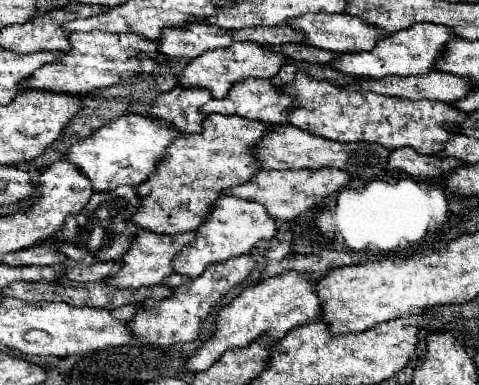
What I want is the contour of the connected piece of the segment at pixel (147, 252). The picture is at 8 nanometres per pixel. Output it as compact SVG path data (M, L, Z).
M139 229L139 233L135 235L131 247L119 259L121 269L117 273L113 273L111 277L107 277L105 283L113 285L113 287L121 287L121 289L139 289L139 287L157 285L165 277L169 277L173 273L173 269L171 269L173 257L185 245L189 245L193 239L195 239L195 233L193 231L189 231L189 233L177 233L177 235L157 235L157 233Z

